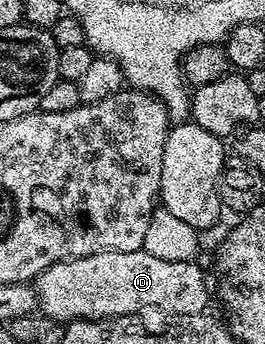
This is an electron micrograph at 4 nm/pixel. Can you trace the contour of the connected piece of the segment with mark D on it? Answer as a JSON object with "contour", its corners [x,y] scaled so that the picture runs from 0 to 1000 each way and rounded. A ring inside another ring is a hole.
{"contour":[[[362,730],[347,741],[313,741],[291,753],[245,753],[234,765],[189,770],[170,788],[151,791],[128,814],[128,843],[147,901],[215,933],[268,933],[279,927],[423,927],[438,916],[487,916],[509,904],[547,898],[600,898],[642,916],[751,916],[774,901],[770,892],[770,788],[751,776],[751,762],[713,759],[611,759],[581,747],[562,730]]]}

